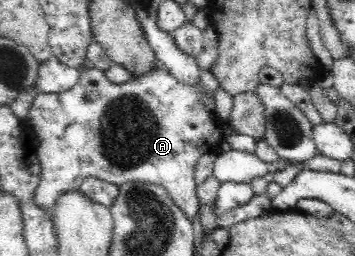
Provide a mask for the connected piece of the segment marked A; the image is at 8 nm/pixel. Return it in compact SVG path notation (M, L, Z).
M156 66L149 73L132 77L130 81L118 85L105 77L105 72L86 67L78 68L79 81L70 90L60 94L39 93L27 119L37 135L37 158L41 163L38 186L34 188L33 201L43 211L48 211L64 192L78 189L83 179L98 178L120 186L124 182L148 182L160 185L167 191L179 209L190 219L198 212L196 197L195 168L202 155L218 154L219 146L225 138L225 124L217 114L204 109L202 92L214 96L218 83L210 70L199 68L198 84L187 85L178 82L175 76L162 66Z

